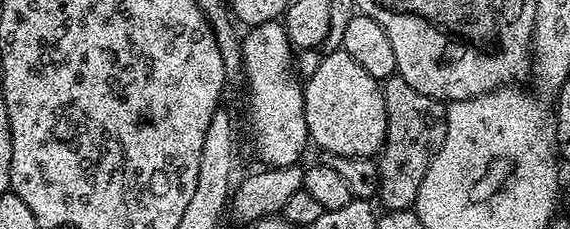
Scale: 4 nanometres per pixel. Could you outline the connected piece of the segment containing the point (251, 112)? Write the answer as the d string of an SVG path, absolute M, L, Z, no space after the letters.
M266 22L250 27L242 35L243 73L245 83L251 91L247 94L247 122L251 125L251 138L255 141L255 154L264 167L294 166L300 161L303 149L309 146L305 108L303 107L303 86L295 83L293 69L293 47L285 28L278 22Z

